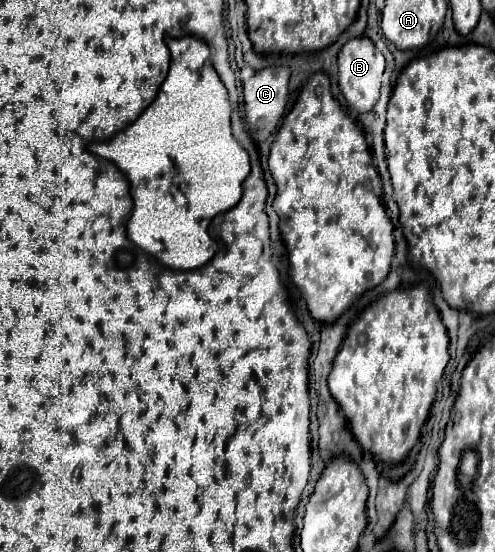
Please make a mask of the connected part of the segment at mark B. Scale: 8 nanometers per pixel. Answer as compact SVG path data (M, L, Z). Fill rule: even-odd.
M367 36L351 38L349 42L343 44L343 48L339 50L339 76L337 76L337 80L339 80L339 88L341 88L351 110L369 112L375 106L375 102L379 98L383 68L385 68L385 58Z

